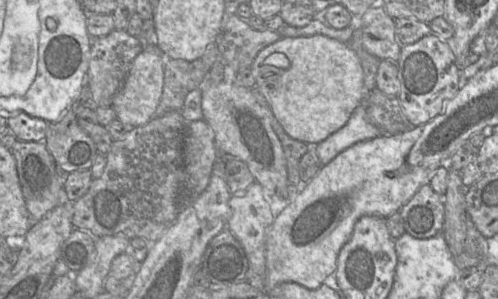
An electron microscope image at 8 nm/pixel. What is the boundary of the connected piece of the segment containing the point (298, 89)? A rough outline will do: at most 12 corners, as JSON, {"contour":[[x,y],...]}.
{"contour":[[281,37],[251,71],[286,133],[318,144],[365,98],[349,44]]}

